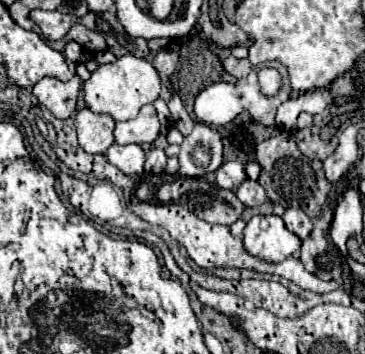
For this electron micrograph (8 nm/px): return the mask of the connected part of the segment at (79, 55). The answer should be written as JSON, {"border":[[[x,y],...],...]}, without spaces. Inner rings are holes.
{"border":[[[66,42],[66,46],[64,46],[64,56],[68,58],[68,60],[72,60],[72,62],[86,62],[86,60],[90,60],[92,56],[80,46],[80,44],[76,44],[76,42]]]}

